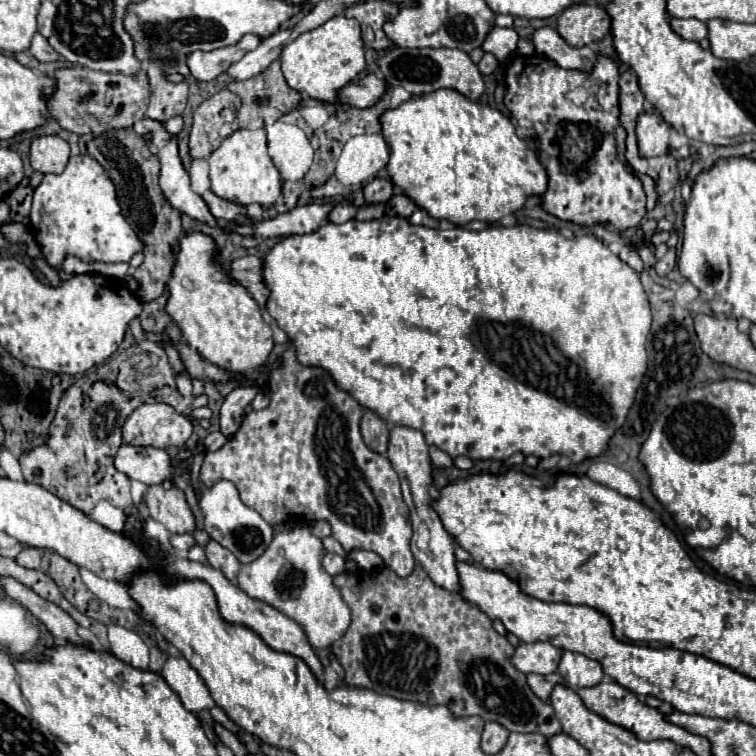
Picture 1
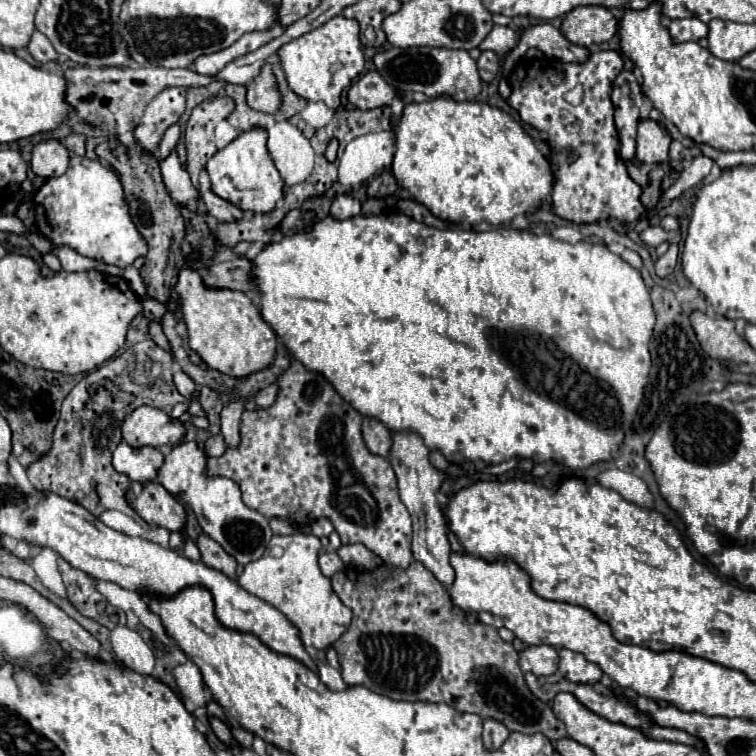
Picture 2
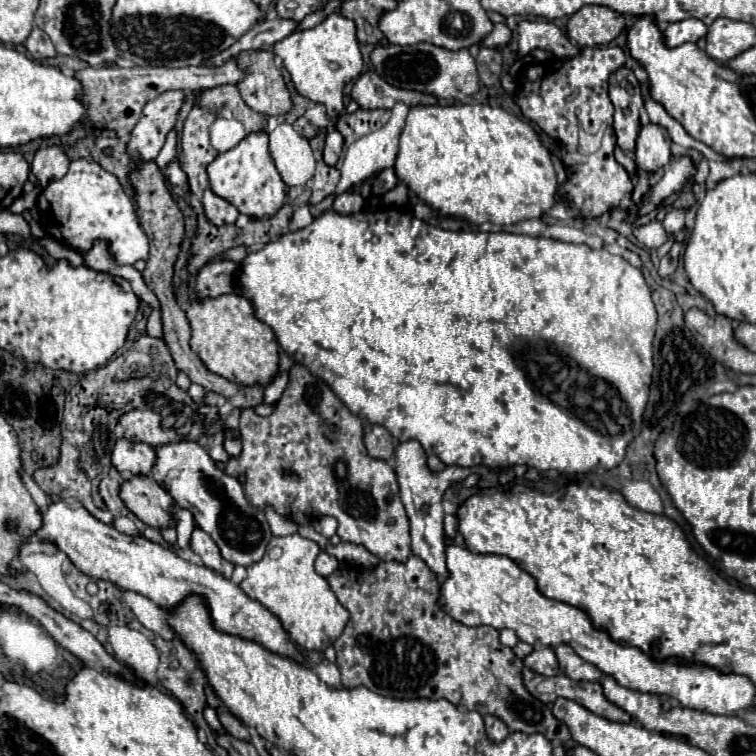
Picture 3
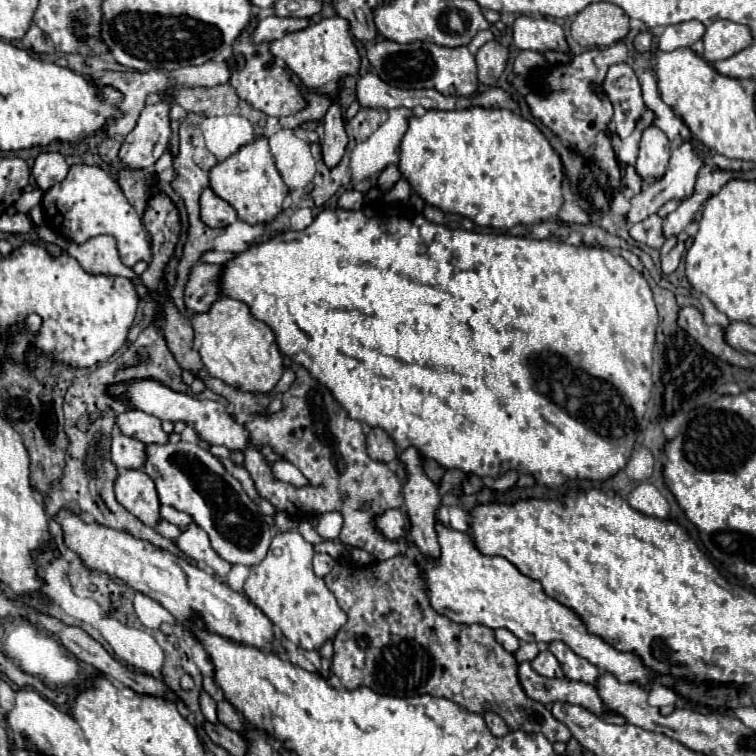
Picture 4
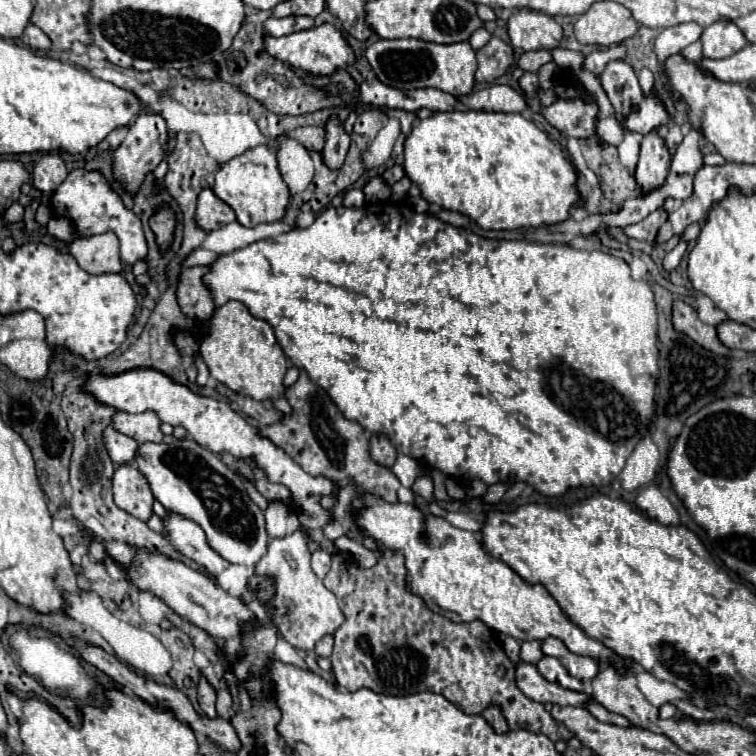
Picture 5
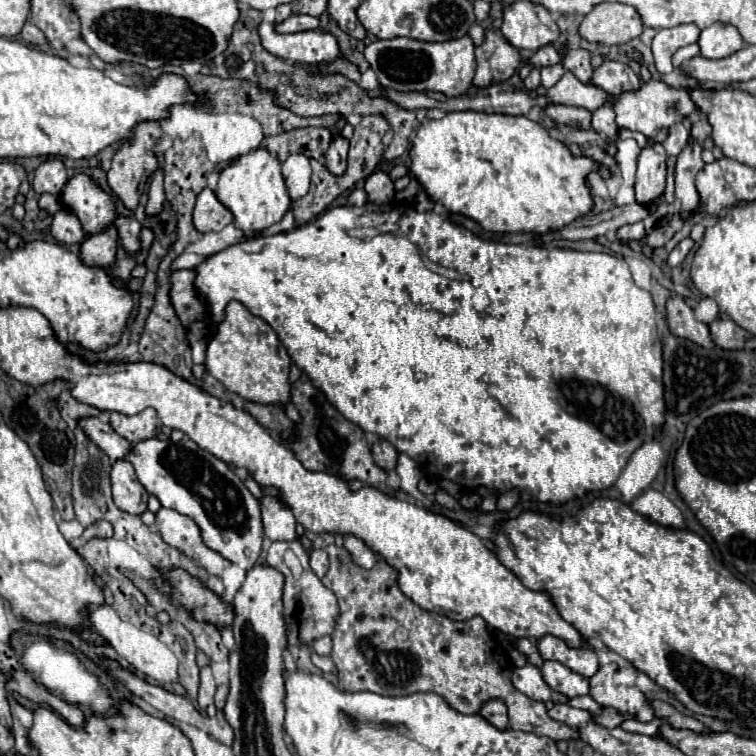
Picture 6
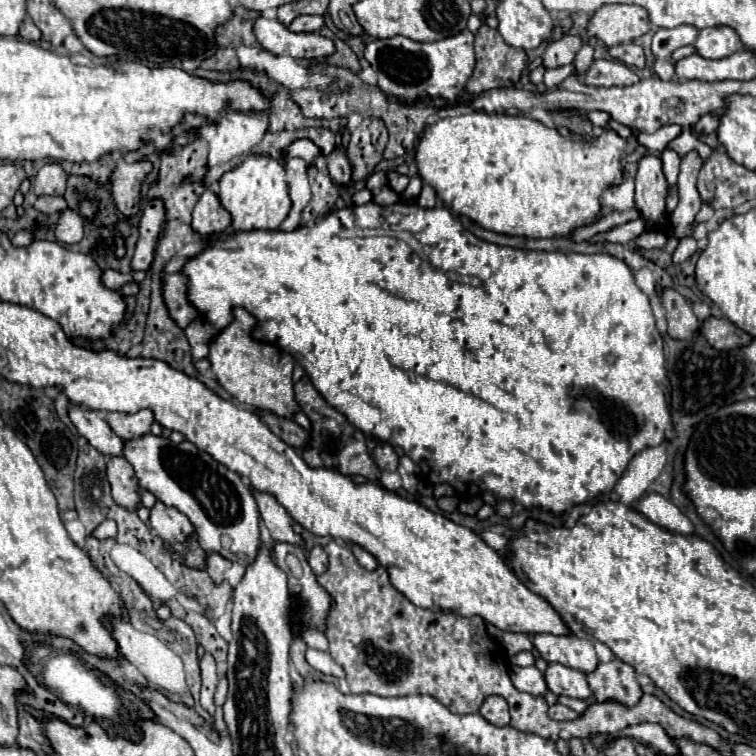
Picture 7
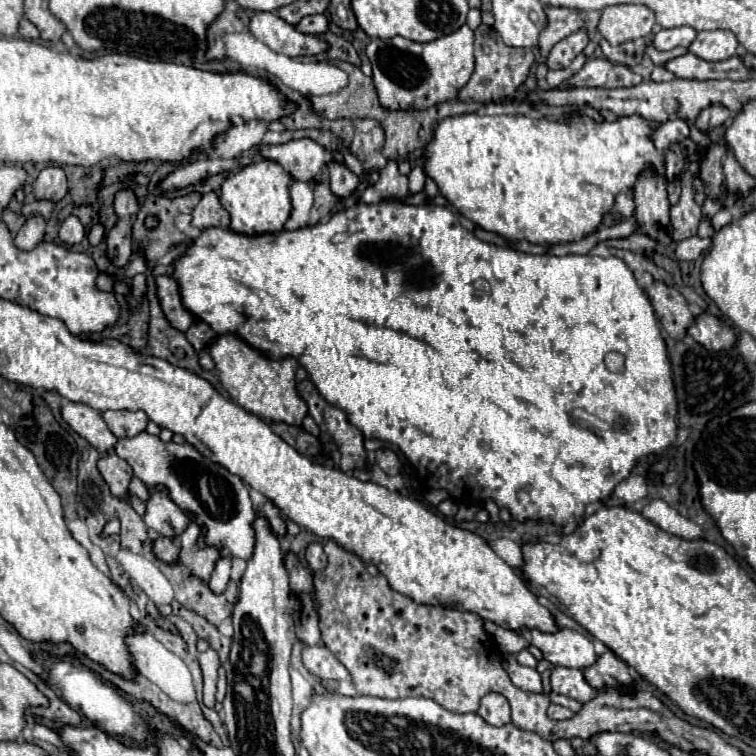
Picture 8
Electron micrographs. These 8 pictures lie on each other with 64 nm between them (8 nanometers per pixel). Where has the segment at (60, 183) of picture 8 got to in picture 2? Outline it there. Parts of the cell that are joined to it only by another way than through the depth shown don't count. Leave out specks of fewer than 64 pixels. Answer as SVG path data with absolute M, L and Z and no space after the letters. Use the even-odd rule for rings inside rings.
M48 140L34 146L30 168L36 176L46 180L52 176L62 176L68 170L68 160L68 150L58 140Z

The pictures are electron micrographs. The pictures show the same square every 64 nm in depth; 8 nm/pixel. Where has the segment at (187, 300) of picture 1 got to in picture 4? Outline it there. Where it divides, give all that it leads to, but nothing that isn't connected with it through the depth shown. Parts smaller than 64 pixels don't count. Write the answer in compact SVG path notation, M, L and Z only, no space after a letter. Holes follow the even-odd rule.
M222 296L208 314L192 314L194 346L202 356L202 364L214 378L244 392L270 394L284 372L284 356L274 340L268 324L252 318L248 306L240 300Z

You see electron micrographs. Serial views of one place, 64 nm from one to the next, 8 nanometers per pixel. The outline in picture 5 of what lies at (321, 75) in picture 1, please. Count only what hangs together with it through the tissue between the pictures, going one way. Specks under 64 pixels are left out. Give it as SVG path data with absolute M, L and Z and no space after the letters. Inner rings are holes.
M322 24L318 28L308 28L302 32L280 36L280 38L264 34L264 46L266 46L268 54L272 54L274 58L284 60L292 68L302 68L310 74L330 74L336 68L344 68L346 64L354 62L354 54L350 50L350 46L346 44L342 32L332 24ZM332 116L326 124L326 146L322 150L324 164L330 170L340 170L340 166L344 166L348 146L350 146L350 136L344 132L338 118Z

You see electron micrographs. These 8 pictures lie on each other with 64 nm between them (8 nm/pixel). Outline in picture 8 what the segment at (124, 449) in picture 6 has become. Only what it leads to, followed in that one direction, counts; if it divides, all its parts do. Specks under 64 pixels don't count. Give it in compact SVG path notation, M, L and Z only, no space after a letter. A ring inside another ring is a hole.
M70 400L62 402L60 412L62 412L64 422L74 432L78 432L82 438L86 438L94 448L98 448L102 454L114 448L116 436L108 430L100 412L92 410L86 404L76 404L76 402L70 402Z

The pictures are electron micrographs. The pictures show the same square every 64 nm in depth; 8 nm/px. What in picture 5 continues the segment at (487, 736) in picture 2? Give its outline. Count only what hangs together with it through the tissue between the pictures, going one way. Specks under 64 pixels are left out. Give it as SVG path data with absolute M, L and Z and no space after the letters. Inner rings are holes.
M488 706L488 708L482 712L482 716L486 718L486 722L488 722L498 734L508 732L508 724L506 724L506 718L504 718L500 706Z

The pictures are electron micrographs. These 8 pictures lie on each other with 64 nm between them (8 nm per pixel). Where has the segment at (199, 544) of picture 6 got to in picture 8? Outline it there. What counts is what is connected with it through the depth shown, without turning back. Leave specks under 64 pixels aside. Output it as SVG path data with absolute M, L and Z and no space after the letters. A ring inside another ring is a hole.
M152 486L146 502L144 522L156 534L176 538L186 530L190 518L184 516L180 506L176 506L176 502L168 496L166 486ZM220 558L216 562L216 568L212 572L212 578L210 578L210 590L214 594L222 594L226 588L228 588L228 582L230 582L230 560L228 558Z

